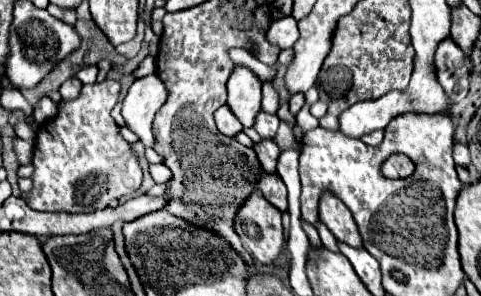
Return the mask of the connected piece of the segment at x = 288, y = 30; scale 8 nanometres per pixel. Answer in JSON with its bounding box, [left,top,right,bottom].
[265,17,299,49]

